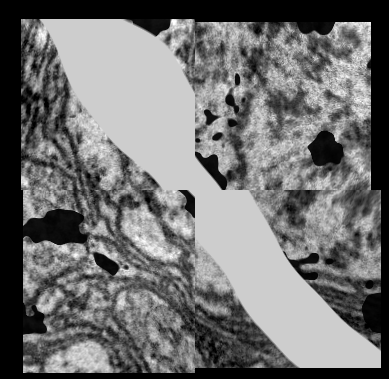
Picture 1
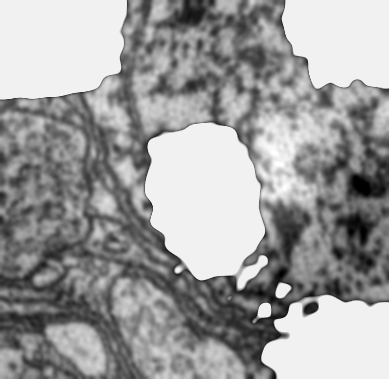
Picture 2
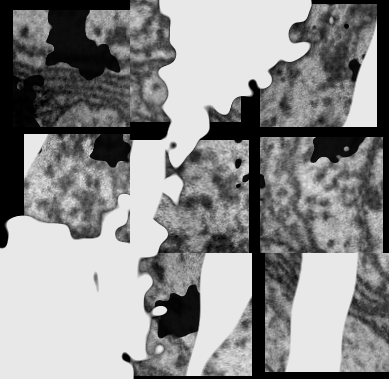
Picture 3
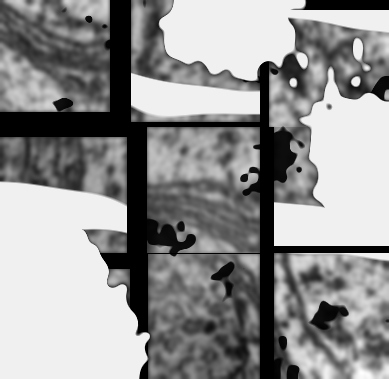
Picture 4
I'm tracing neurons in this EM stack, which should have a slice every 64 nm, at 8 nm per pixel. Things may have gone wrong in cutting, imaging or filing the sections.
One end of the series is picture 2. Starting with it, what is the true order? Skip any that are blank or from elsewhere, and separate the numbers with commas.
2, 1, 3, 4

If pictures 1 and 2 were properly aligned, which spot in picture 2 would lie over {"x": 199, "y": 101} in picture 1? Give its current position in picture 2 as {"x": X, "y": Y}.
{"x": 179, "y": 110}

